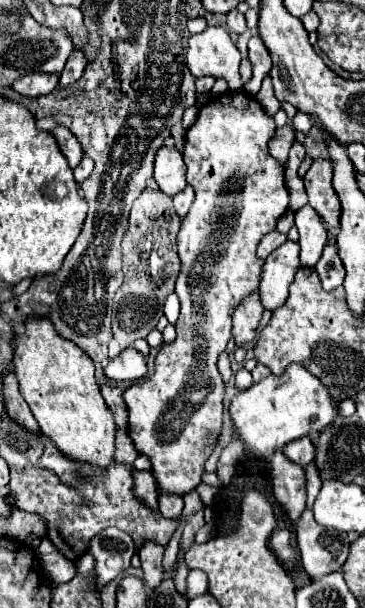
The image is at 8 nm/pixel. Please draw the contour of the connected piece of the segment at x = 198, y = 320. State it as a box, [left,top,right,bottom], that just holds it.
[123,92,289,496]

